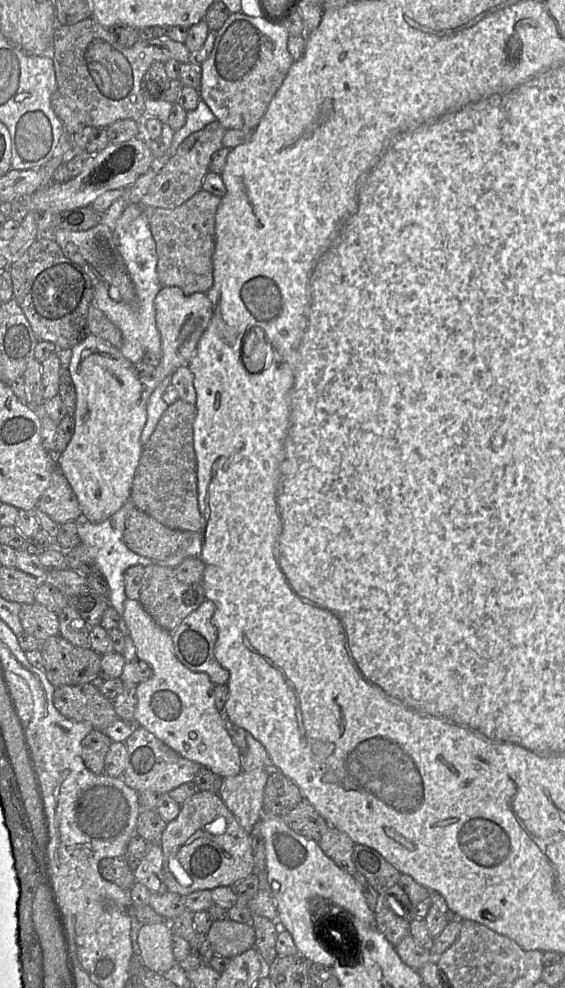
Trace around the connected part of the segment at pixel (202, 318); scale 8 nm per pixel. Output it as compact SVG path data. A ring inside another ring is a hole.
M174 286L163 287L156 295L154 305L162 357L152 375L142 377L152 389L155 389L167 376L172 376L179 367L188 366L213 315L212 303L207 293L185 294L179 287Z

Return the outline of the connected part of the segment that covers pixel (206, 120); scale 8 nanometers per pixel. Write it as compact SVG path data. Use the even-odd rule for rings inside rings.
M200 99L197 108L192 111L188 111L184 126L180 130L174 132L171 146L167 152L161 159L156 159L154 167L150 169L156 168L157 170L160 170L165 165L165 163L176 153L179 145L188 136L203 129L214 121L217 121L217 118L214 116L206 103Z

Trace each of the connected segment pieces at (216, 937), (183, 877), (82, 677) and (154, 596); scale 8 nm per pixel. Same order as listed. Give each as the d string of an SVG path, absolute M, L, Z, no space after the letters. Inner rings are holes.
M226 919L214 921L206 934L206 939L215 955L233 959L254 947L255 931L252 924Z
M198 791L187 799L179 815L167 823L161 848L166 889L182 897L199 890L233 887L254 873L250 834L217 793Z
M61 635L42 642L44 671L55 686L83 685L99 680L101 656L92 648L73 645Z
M149 565L141 588L140 602L154 621L167 630L175 631L181 622L206 600L202 582L186 584L178 580L175 568Z

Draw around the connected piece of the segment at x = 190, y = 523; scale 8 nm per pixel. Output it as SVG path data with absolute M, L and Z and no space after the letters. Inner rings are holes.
M182 399L176 400L167 407L149 441L143 447L130 496L135 508L163 525L171 529L191 532L199 532L202 526L194 451L195 416L195 405Z

